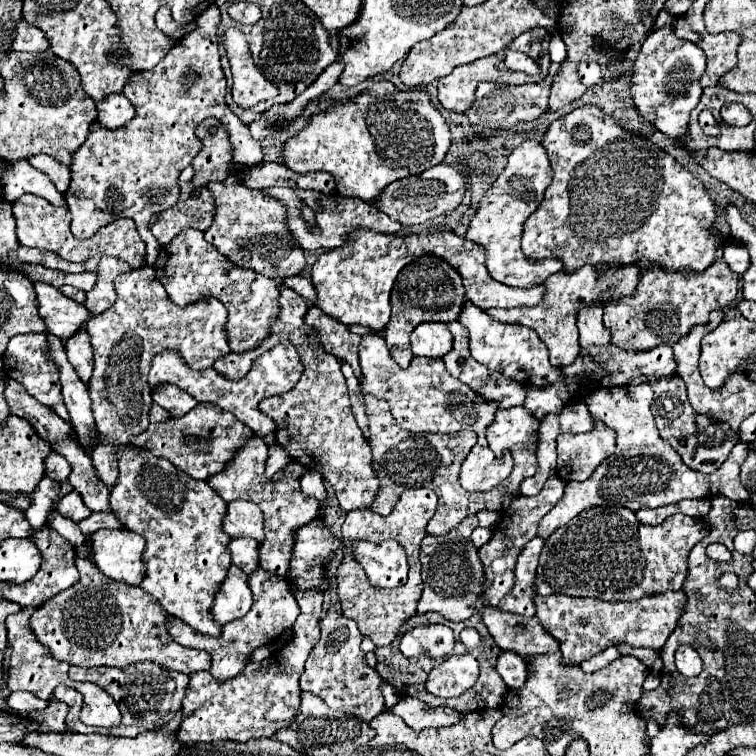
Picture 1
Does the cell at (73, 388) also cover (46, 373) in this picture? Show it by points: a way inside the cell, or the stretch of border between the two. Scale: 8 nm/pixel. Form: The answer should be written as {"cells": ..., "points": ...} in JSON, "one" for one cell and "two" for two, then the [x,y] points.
{"cells":"two","points":[[47,333],[48,355],[51,355],[51,360],[55,362],[56,367],[59,367],[60,387],[62,387],[62,395],[70,421]]}

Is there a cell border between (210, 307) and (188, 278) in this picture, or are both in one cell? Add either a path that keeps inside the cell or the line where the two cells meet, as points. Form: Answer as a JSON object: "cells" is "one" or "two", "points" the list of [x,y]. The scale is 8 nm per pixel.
{"cells":"two","points":[[172,302],[181,308],[185,308],[185,306],[196,304],[208,297],[217,298],[227,309],[226,330]]}

